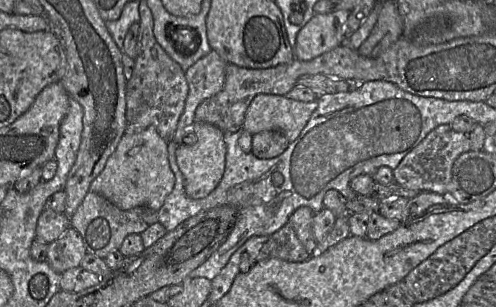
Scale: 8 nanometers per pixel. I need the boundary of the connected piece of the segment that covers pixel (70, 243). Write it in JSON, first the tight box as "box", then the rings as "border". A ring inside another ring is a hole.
{"box":[46,227,86,274],"border":[[[70,227],[59,239],[48,245],[46,262],[53,271],[63,274],[69,269],[80,267],[86,254],[81,235]]]}

